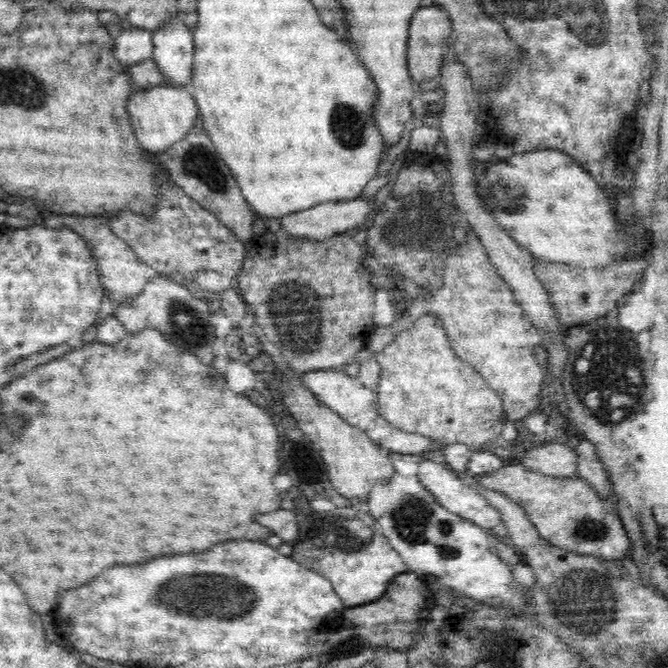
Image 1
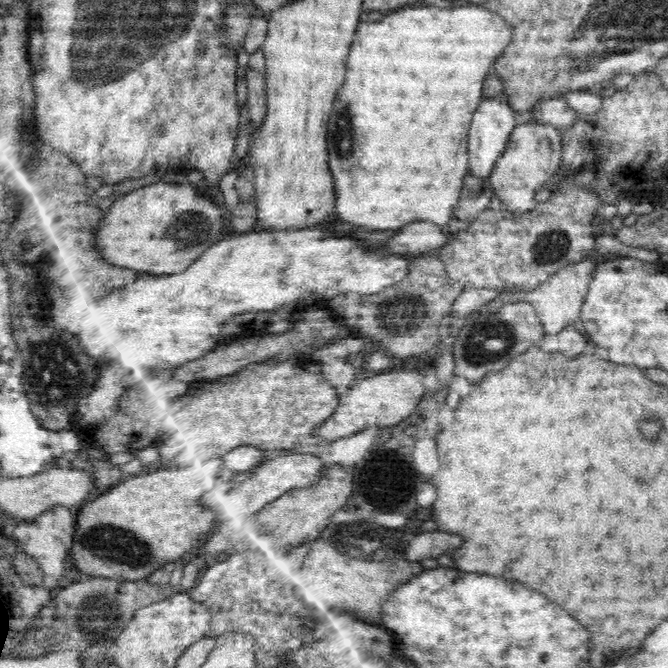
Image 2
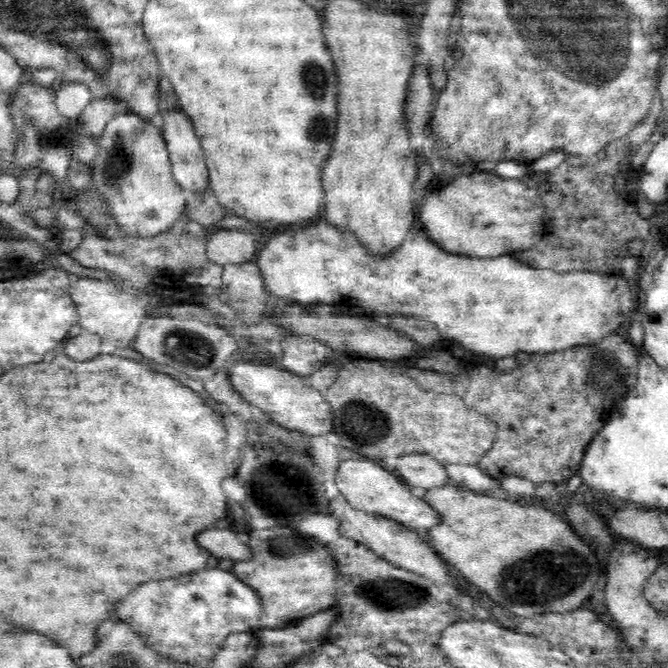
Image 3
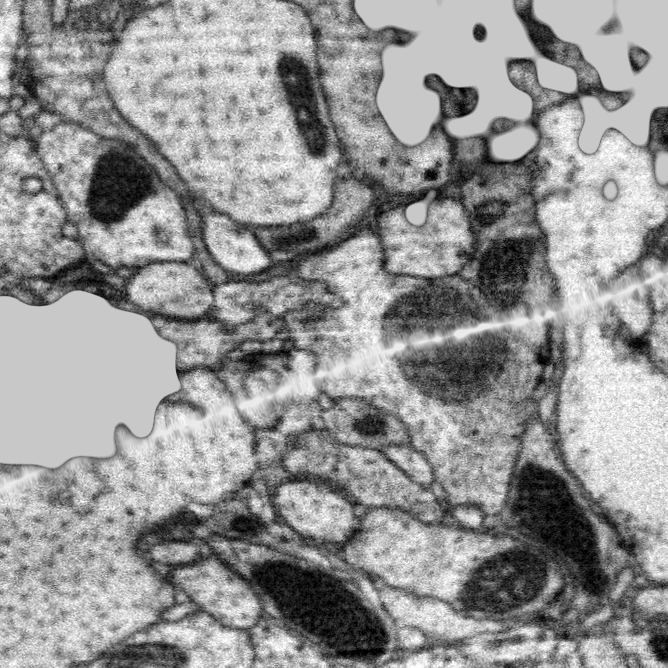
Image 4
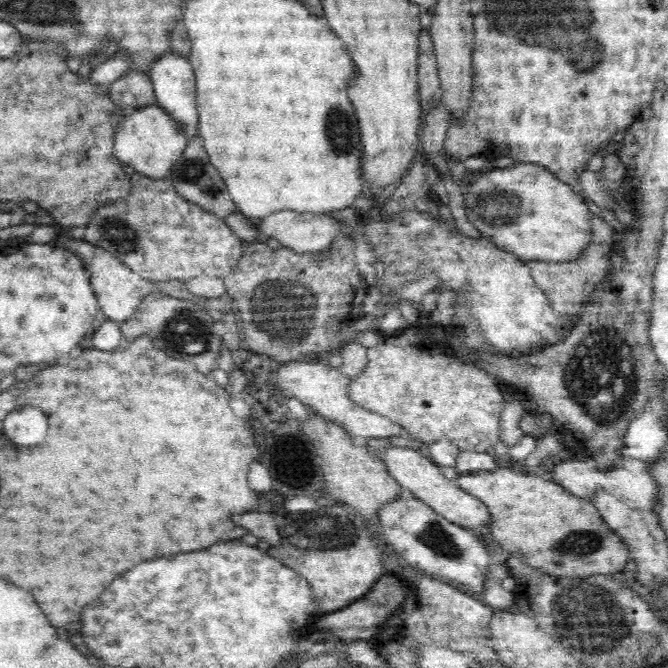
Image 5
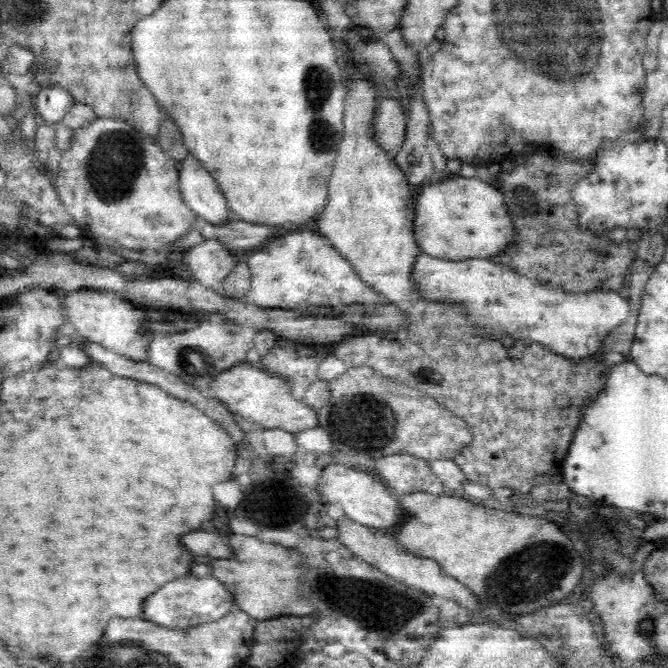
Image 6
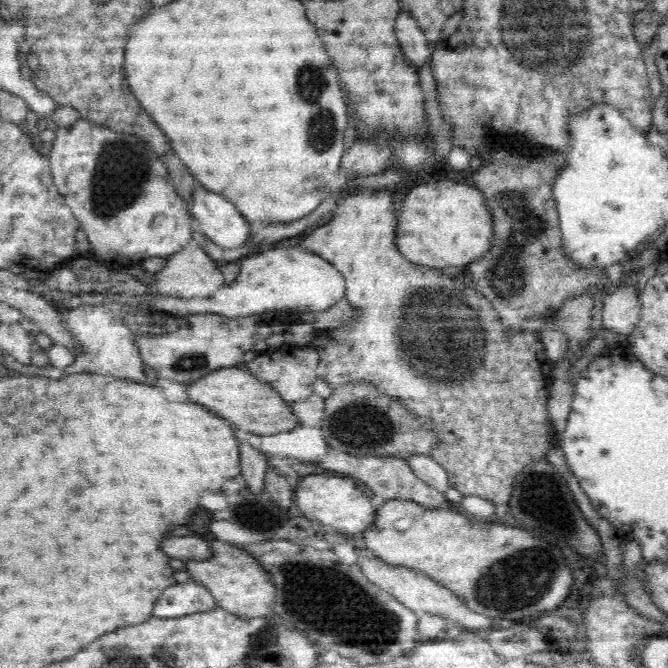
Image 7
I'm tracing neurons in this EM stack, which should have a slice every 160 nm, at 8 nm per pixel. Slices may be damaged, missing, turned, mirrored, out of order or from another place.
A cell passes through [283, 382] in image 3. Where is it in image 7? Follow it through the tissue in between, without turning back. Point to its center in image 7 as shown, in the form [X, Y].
[254, 405]

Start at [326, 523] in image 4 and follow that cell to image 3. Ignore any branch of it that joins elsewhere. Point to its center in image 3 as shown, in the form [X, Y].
[368, 488]

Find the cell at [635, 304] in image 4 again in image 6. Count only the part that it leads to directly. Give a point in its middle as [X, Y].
[503, 301]

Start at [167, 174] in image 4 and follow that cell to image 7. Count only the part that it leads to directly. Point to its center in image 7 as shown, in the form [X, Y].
[81, 44]

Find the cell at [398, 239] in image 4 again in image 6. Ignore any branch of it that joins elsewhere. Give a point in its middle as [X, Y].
[461, 218]

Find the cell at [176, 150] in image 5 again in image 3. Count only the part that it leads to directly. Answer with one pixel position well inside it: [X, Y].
[133, 166]

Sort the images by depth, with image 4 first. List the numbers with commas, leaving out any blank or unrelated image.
4, 7, 6, 3, 2, 5, 1

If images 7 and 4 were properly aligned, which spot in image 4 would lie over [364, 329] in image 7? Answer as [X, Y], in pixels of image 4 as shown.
[367, 335]

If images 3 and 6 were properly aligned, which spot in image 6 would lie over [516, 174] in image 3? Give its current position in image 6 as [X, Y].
[511, 177]

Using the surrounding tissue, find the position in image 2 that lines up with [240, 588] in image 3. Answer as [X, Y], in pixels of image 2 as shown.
[433, 596]

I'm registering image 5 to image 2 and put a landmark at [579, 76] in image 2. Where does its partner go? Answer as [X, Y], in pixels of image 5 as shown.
[87, 63]

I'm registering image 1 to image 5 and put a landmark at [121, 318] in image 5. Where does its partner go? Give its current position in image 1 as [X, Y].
[122, 317]

